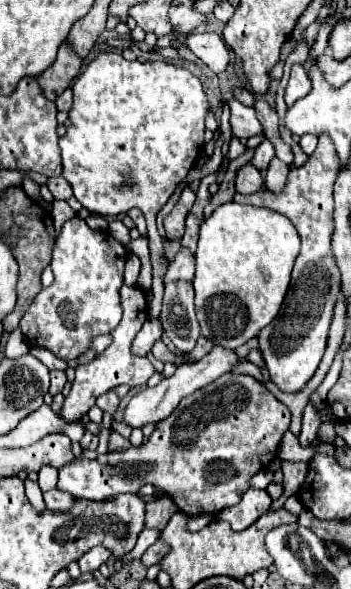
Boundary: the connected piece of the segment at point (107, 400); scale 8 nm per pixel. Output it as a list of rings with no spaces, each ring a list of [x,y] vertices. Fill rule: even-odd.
[[[128,385],[114,387],[112,391],[108,391],[108,393],[104,393],[102,397],[98,397],[96,405],[98,405],[104,413],[114,415],[114,413],[116,413],[116,409],[118,409],[118,405],[120,405],[120,401],[122,401],[122,397],[124,397],[128,391],[130,391],[130,387],[128,387]]]

